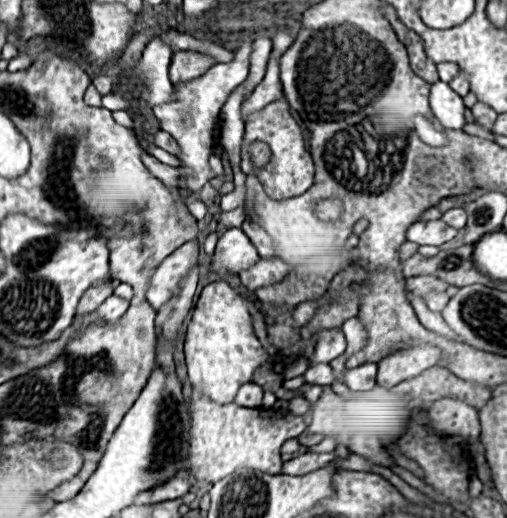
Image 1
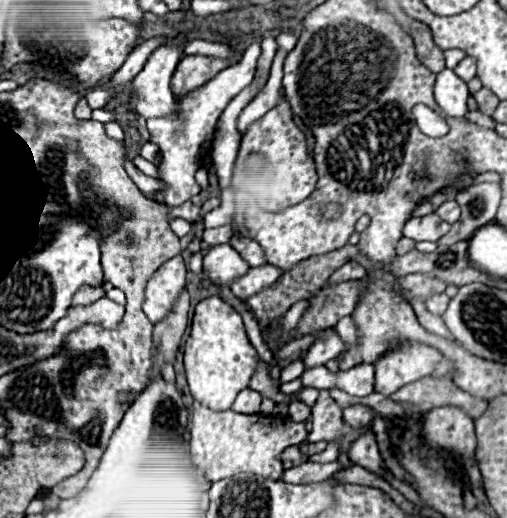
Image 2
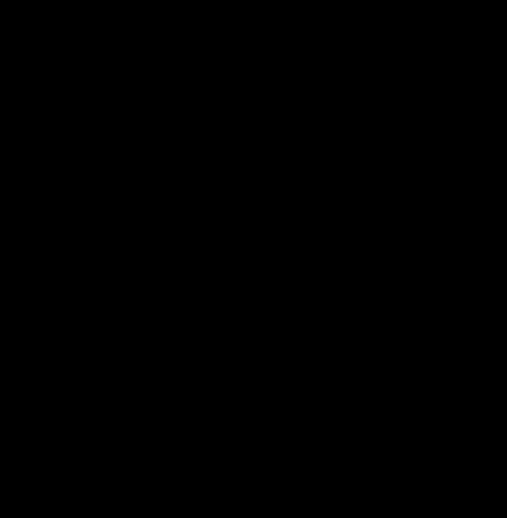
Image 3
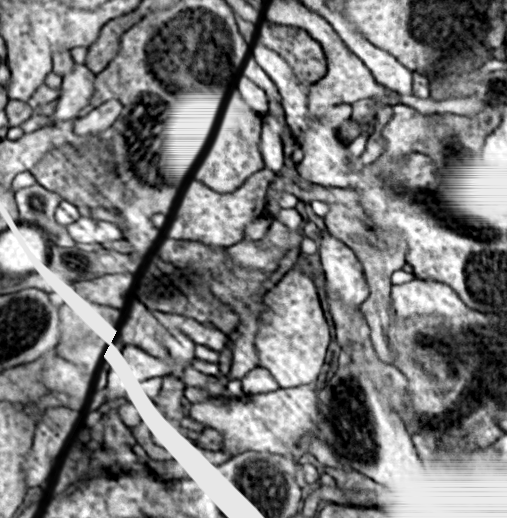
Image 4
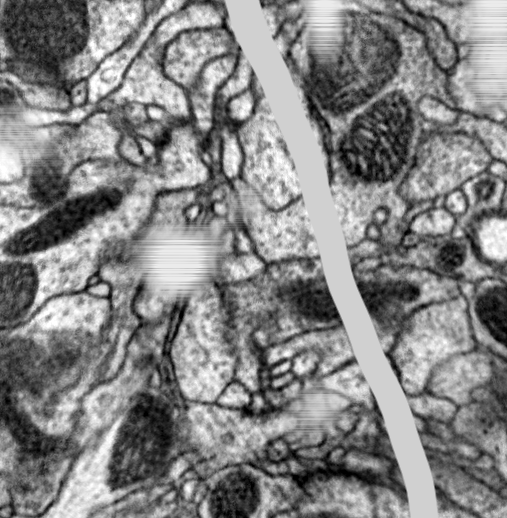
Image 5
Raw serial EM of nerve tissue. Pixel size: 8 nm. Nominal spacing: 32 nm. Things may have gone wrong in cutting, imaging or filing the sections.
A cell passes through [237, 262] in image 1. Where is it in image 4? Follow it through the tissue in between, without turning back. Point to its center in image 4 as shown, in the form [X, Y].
[279, 236]

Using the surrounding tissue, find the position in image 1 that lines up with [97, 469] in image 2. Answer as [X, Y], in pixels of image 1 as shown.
[94, 472]

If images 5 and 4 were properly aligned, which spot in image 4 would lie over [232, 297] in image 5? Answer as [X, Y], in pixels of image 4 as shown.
[267, 283]

